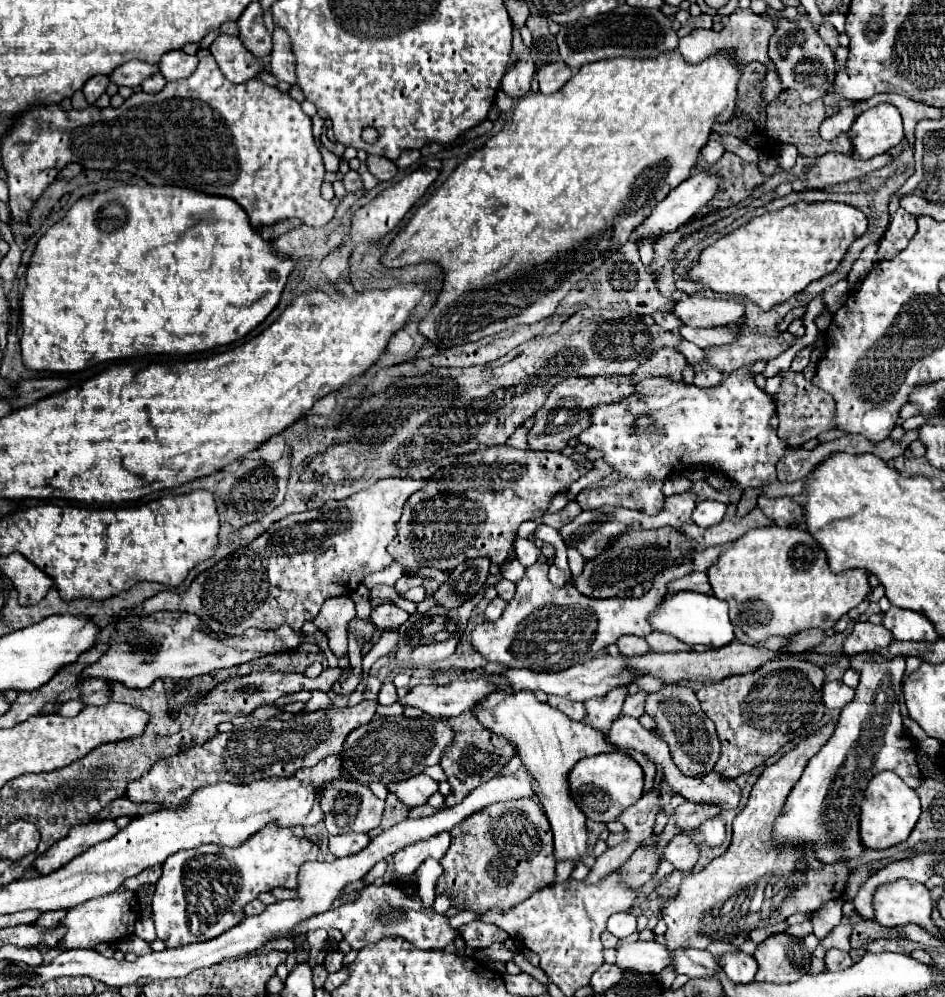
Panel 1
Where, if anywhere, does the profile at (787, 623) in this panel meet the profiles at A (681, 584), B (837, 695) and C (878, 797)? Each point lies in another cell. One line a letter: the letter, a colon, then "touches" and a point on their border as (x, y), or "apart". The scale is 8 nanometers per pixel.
A: touches (709, 582)
B: apart
C: apart

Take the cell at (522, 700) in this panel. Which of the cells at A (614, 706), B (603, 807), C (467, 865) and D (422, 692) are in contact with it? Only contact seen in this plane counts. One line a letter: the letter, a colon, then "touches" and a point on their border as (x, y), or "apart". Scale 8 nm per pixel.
A: touches (594, 729)
B: touches (567, 781)
C: touches (550, 830)
D: touches (486, 698)

